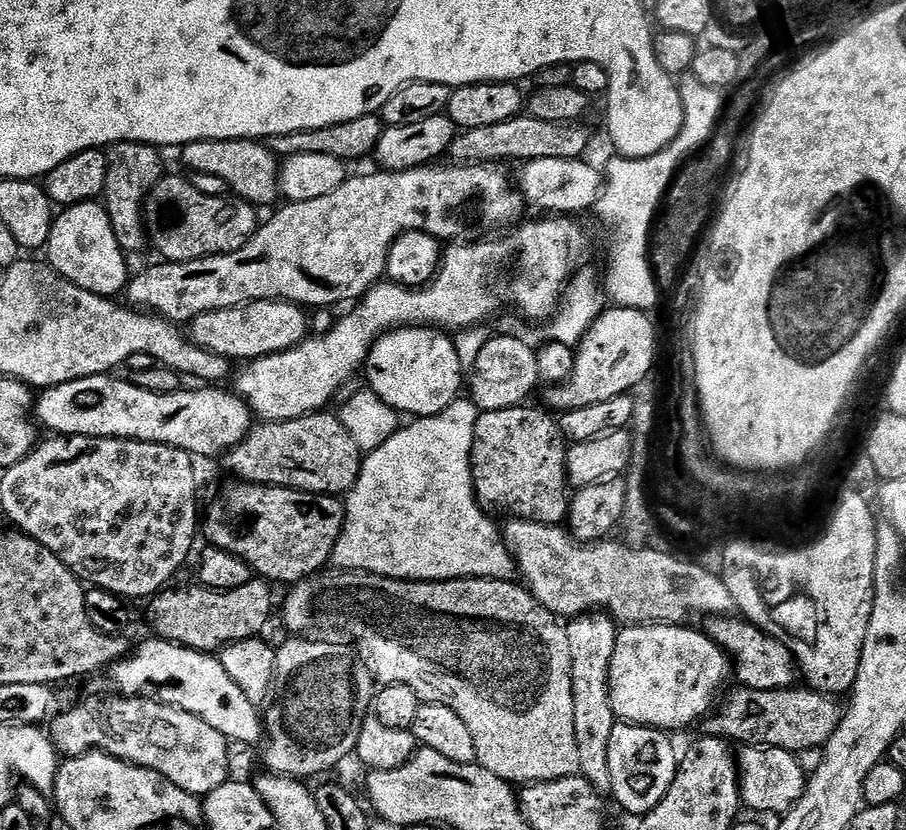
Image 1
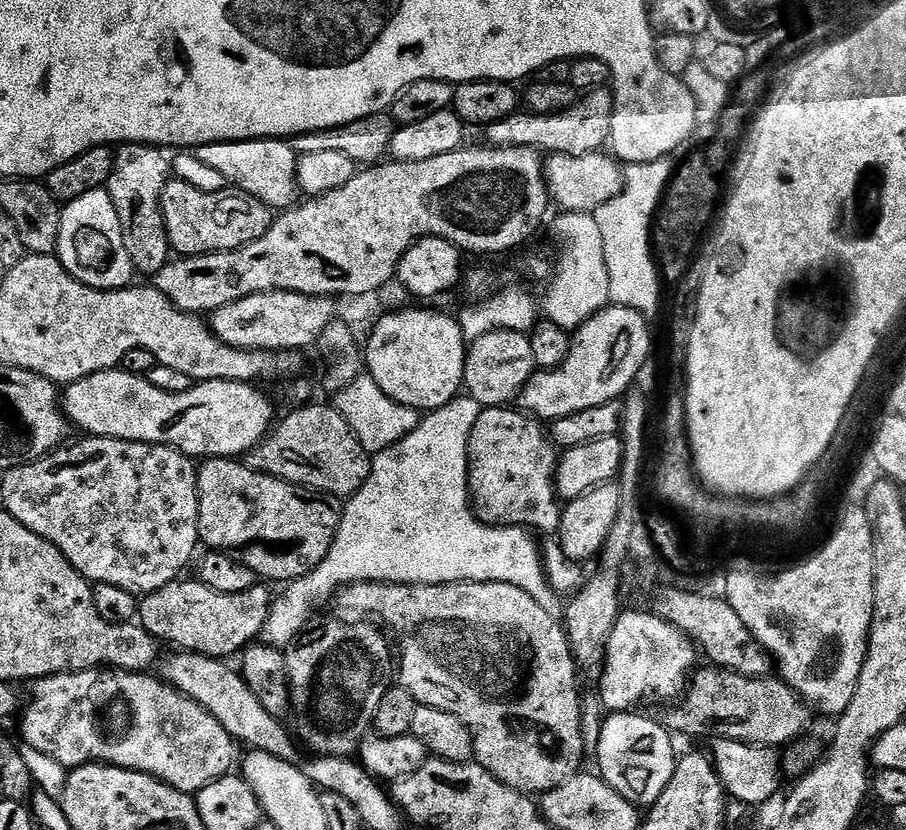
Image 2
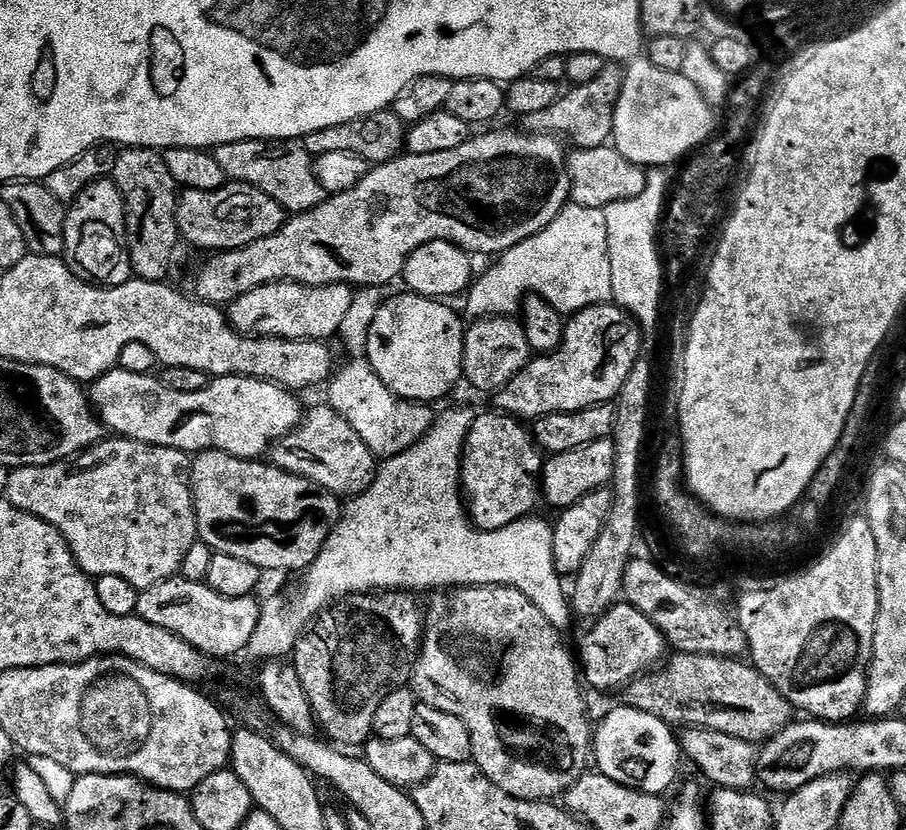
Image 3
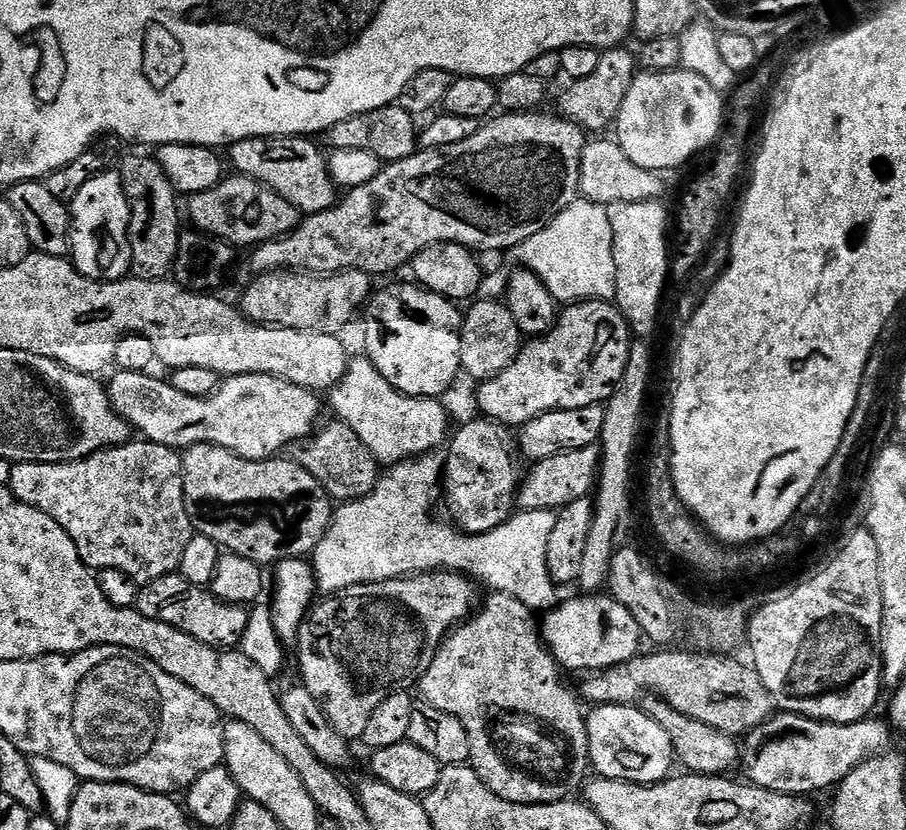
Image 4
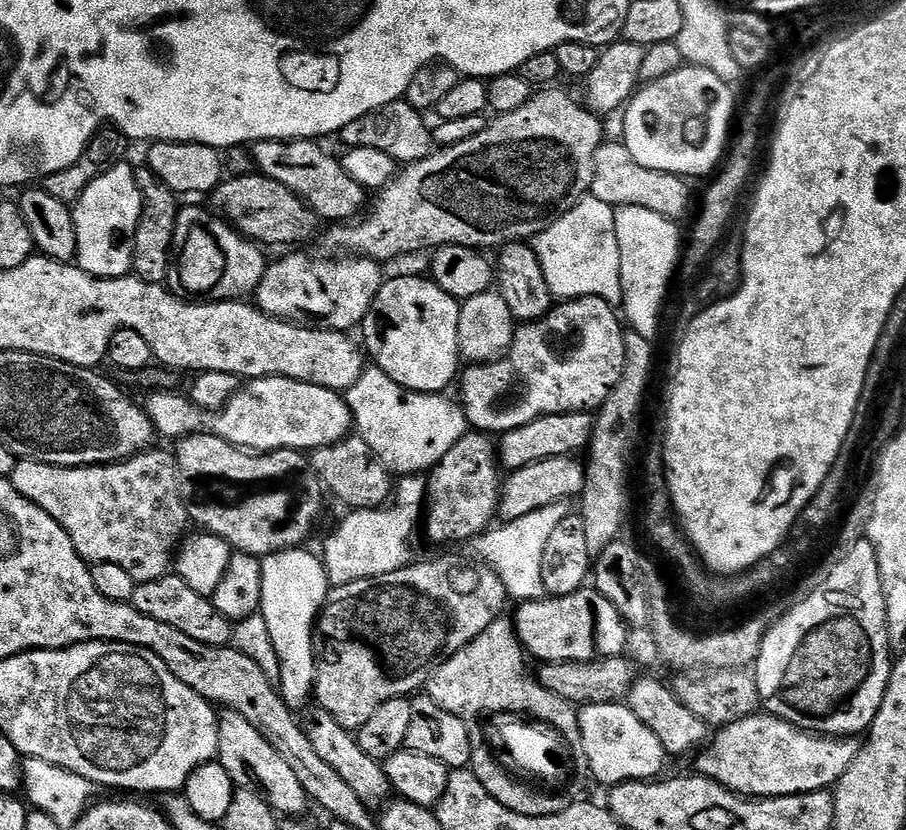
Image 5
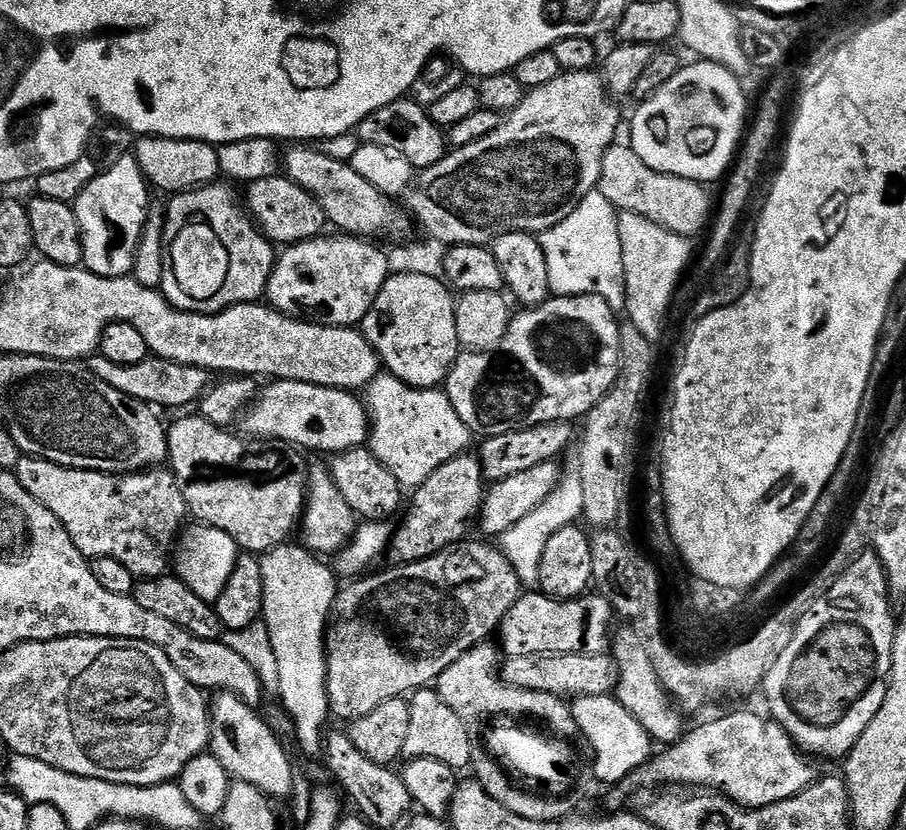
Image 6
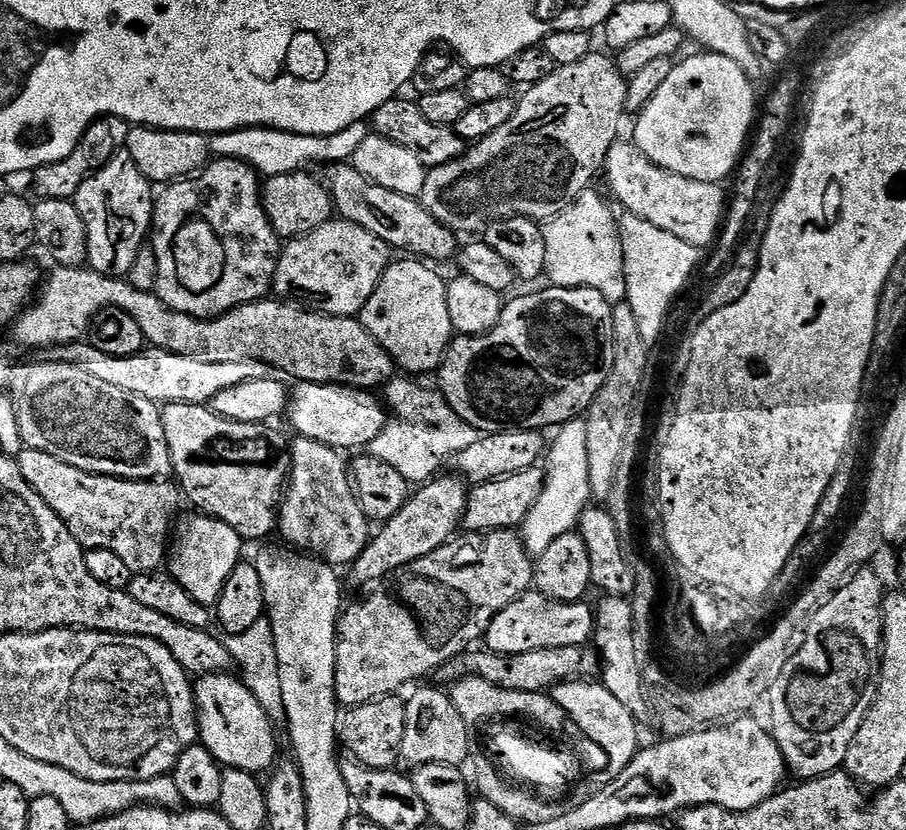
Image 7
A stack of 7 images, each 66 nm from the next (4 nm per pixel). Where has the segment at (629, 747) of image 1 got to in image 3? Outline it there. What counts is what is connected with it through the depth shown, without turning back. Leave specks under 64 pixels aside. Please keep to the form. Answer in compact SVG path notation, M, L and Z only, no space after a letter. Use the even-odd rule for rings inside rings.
M619 706L600 725L594 728L594 764L606 778L627 788L636 788L651 796L660 796L676 780L676 771L682 765L682 753L677 733L664 720L654 718L637 708Z

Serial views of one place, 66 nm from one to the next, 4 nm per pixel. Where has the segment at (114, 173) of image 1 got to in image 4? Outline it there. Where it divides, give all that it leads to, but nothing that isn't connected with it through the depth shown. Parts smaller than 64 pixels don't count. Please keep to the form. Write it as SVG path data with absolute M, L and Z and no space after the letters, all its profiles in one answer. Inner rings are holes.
M151 155L128 156L119 165L118 171L124 183L124 192L128 196L128 203L132 206L130 214L130 226L128 227L128 241L132 251L132 263L130 272L138 280L167 280L173 275L176 266L176 256L180 252L180 216L182 220L182 208L176 205L178 193L172 183L166 178L166 174L158 162Z

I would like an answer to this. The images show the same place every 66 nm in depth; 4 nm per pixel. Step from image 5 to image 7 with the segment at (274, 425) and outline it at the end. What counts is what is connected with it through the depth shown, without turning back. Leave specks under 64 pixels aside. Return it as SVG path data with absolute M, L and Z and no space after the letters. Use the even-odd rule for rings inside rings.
M305 384L295 385L290 396L287 419L292 419L293 433L296 436L314 438L331 448L364 450L374 442L382 430L390 423L389 413L381 397L362 388L346 388L343 384Z

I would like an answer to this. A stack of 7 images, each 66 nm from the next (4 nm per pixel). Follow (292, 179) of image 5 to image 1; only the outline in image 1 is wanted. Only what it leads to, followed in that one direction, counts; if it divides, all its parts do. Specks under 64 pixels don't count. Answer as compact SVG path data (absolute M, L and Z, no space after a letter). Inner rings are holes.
M199 140L193 144L185 144L179 149L180 160L188 167L189 173L201 172L214 174L214 178L222 178L226 182L229 193L241 200L247 200L253 206L277 203L280 191L280 164L278 157L267 143L254 140Z

